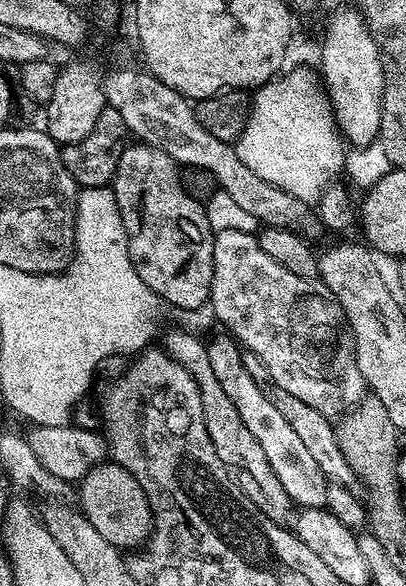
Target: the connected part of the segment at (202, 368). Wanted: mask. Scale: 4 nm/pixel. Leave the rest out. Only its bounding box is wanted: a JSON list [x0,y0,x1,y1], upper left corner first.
[164,327,292,522]

